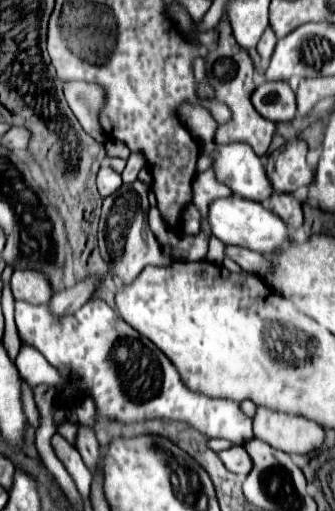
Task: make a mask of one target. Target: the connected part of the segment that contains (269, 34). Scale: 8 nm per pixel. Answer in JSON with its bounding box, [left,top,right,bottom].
[257,27,277,67]

